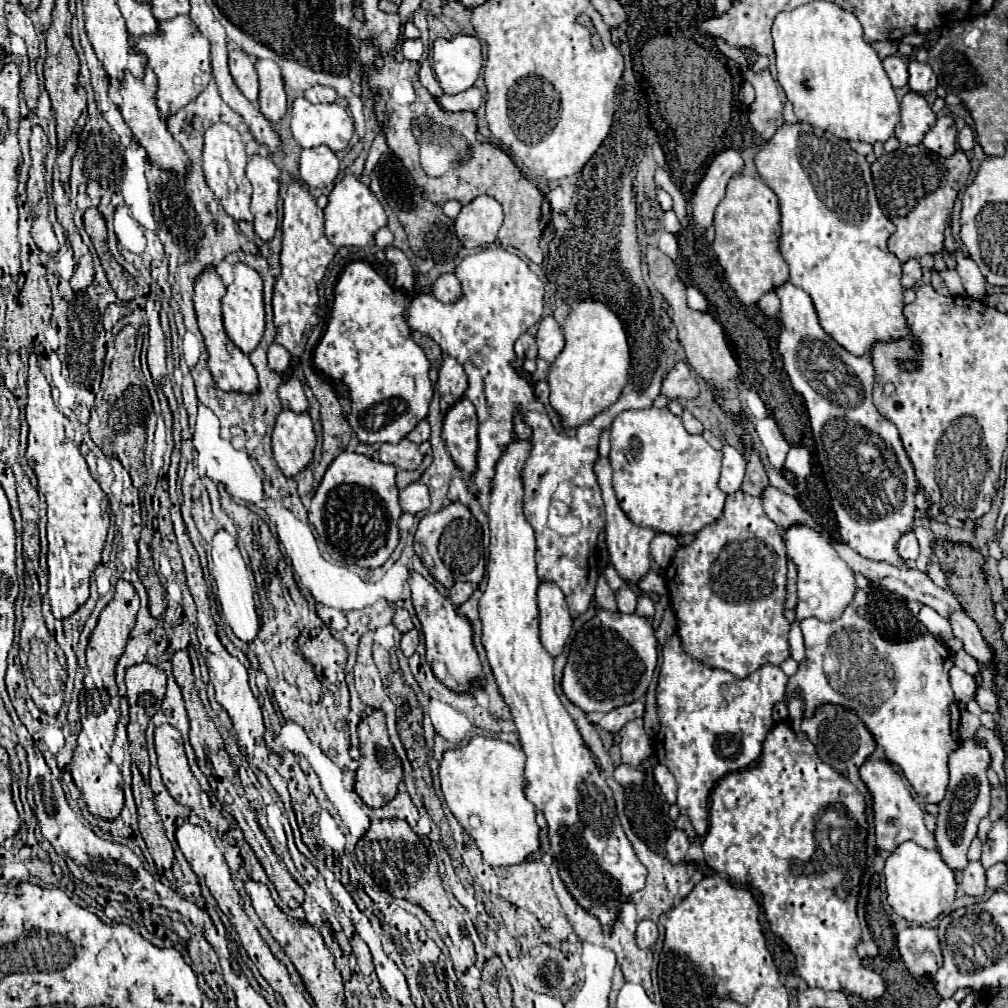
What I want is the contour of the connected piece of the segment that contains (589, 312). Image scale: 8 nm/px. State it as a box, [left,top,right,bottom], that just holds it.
[548,299,630,427]

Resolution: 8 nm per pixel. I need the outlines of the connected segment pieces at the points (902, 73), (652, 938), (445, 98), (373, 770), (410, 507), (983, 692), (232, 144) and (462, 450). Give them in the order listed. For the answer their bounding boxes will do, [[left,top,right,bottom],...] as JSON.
[[882,55,908,89],[636,919,658,947],[438,87,482,113],[354,709,402,809],[400,481,430,515],[974,687,998,713],[204,123,252,223],[442,397,478,475]]

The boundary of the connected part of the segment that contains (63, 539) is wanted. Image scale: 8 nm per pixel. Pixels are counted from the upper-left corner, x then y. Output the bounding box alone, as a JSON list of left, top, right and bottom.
[26,355,110,619]

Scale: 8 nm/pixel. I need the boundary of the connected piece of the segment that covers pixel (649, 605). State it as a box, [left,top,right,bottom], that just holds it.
[636,595,654,617]

